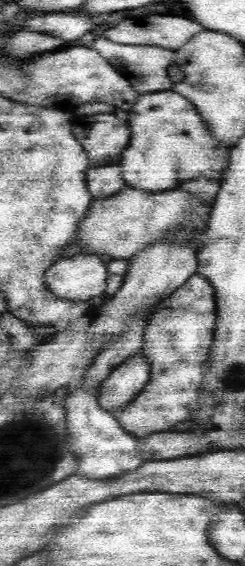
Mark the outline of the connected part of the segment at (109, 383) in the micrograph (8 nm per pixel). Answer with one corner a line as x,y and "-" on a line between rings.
135,354
135,356
127,358
101,384
101,388
97,392
97,402
103,410
107,410
109,414
115,416
117,410
125,408
129,402
133,402
141,394
145,382
149,380
149,374
151,374
149,364
143,358
145,358
143,354

